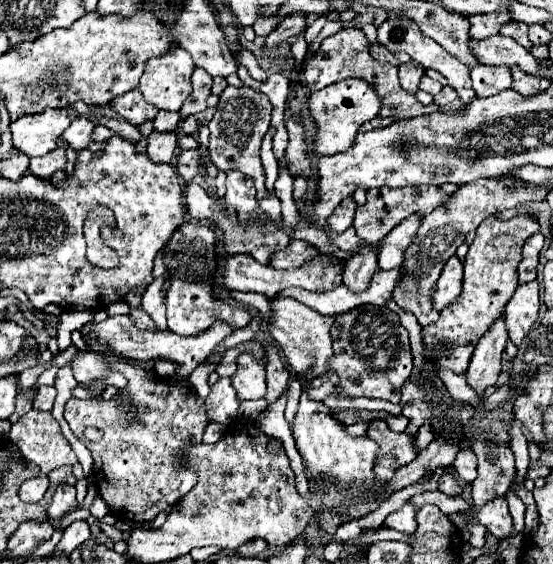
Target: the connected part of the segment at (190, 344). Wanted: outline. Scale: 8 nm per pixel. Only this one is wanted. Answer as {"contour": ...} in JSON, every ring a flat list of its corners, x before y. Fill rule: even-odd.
{"contour":[[121,314,121,316,109,316,105,322,91,326,91,328,83,326,81,332,89,332,89,338,97,338,97,340,109,344,113,354,119,354,119,356,125,356,131,360,157,360,157,358,171,360,171,362,179,364,176,372,180,376,188,378,191,372,197,368,197,364,203,362,219,342,223,342,227,336,231,336,235,332,235,328,225,322,215,322,211,328,203,330,199,336,185,338,171,330,159,330,159,328,141,330,141,328,137,328,135,320,129,314]]}

